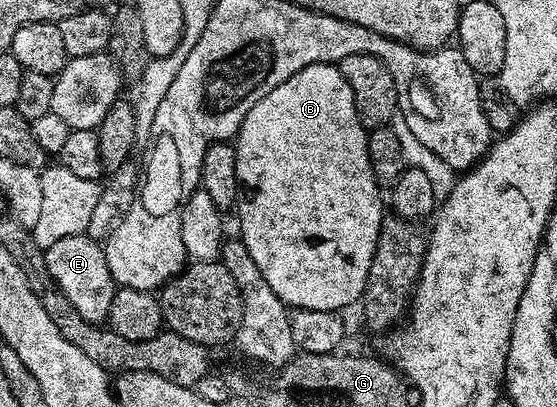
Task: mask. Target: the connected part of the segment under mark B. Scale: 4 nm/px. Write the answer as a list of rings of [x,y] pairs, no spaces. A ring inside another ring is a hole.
[[[328,63],[325,65],[310,65],[297,75],[285,79],[265,99],[261,99],[245,115],[241,123],[239,132],[234,138],[233,144],[235,154],[237,155],[237,179],[241,189],[241,200],[237,205],[237,214],[239,213],[239,231],[238,236],[242,238],[245,247],[249,249],[249,254],[257,263],[258,270],[265,277],[265,283],[280,297],[287,307],[292,310],[312,309],[313,311],[336,311],[346,310],[346,305],[351,305],[360,300],[363,296],[363,288],[369,275],[369,263],[373,263],[373,251],[377,247],[377,235],[381,231],[381,223],[385,216],[385,201],[379,198],[381,186],[375,180],[371,164],[369,163],[369,151],[367,150],[368,130],[363,128],[359,121],[359,116],[353,103],[353,91],[349,91],[349,83],[341,75],[338,64]]]

